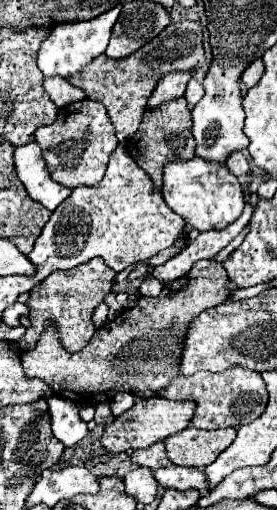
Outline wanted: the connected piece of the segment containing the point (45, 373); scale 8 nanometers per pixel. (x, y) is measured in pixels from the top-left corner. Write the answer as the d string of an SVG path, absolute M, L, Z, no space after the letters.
M198 260L190 268L190 272L186 272L186 276L180 282L182 282L180 286L178 284L164 286L162 294L156 296L156 298L150 298L150 296L144 298L142 296L134 308L122 310L122 314L116 316L116 320L106 320L94 332L94 336L86 344L86 348L76 352L76 354L68 354L60 346L58 334L50 326L46 332L42 332L42 336L40 336L34 350L28 350L28 352L20 354L24 372L30 378L44 380L56 396L72 400L78 406L108 404L114 398L116 392L128 392L128 394L134 394L134 396L136 396L136 392L154 392L154 394L158 394L164 386L168 386L176 378L176 374L180 374L180 352L184 350L184 340L186 340L186 332L190 328L190 322L200 312L226 302L230 298L230 292L232 292L228 288L226 270L224 270L222 262L216 262L216 260Z

